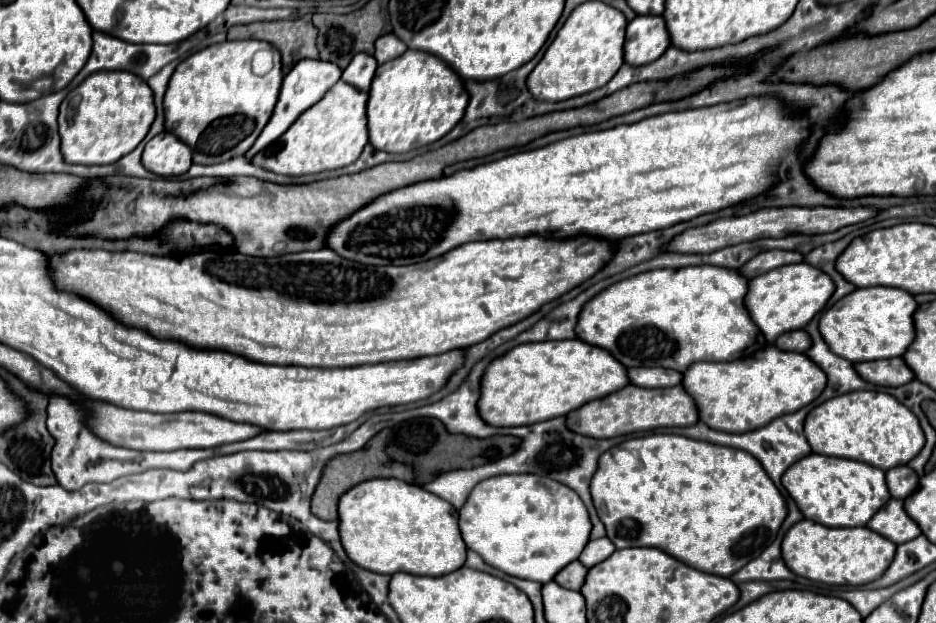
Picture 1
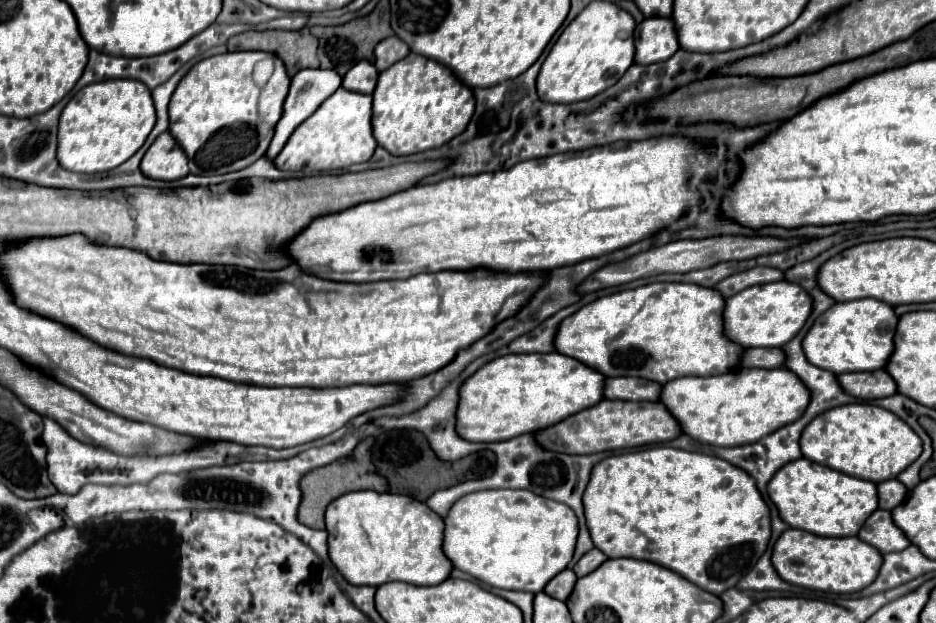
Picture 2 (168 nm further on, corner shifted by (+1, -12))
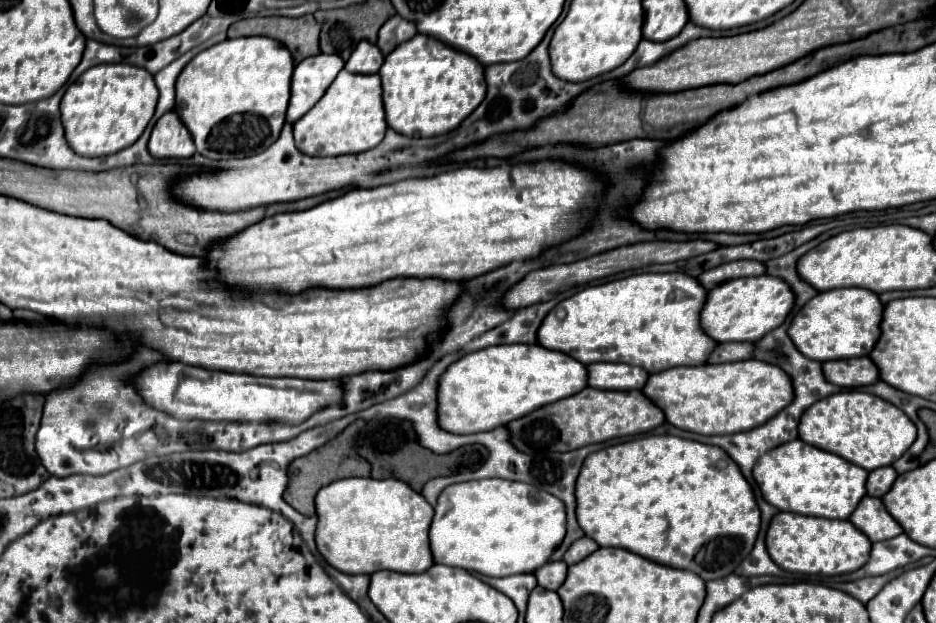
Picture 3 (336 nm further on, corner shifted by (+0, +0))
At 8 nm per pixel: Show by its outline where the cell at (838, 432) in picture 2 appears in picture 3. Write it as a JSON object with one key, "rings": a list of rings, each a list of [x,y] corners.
{"rings":[[[841,391],[813,403],[799,421],[799,439],[873,471],[897,461],[915,441],[917,429],[911,419],[875,395],[863,391]]]}

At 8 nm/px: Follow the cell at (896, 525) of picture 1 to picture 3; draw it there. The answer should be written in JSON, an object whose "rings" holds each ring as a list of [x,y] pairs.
{"rings":[[[863,497],[857,509],[851,513],[849,521],[873,543],[881,539],[891,539],[893,535],[899,535],[903,531],[901,525],[887,513],[881,499],[875,497]]]}

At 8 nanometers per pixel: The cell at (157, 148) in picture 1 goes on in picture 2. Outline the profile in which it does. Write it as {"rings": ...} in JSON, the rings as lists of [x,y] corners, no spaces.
{"rings":[[[166,131],[146,151],[140,169],[146,177],[160,181],[176,181],[188,175],[188,159],[184,151],[180,151],[176,139],[172,139],[172,135]]]}

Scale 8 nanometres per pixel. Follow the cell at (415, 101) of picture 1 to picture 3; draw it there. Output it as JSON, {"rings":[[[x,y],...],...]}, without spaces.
{"rings":[[[417,33],[407,43],[401,43],[397,51],[389,53],[379,71],[389,127],[397,129],[397,133],[417,137],[433,137],[457,129],[485,99],[487,83],[483,69],[485,67],[477,63],[477,59],[439,39]]]}

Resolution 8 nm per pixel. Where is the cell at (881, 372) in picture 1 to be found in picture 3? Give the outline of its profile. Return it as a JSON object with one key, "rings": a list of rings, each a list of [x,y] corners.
{"rings":[[[869,357],[825,361],[823,375],[829,383],[839,387],[863,387],[879,379],[879,371]]]}

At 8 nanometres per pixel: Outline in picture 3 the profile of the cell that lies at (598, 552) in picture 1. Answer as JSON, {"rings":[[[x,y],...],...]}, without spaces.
{"rings":[[[581,537],[581,539],[577,539],[577,541],[575,541],[567,551],[565,551],[563,561],[565,561],[567,565],[579,563],[579,561],[585,559],[587,555],[591,555],[597,547],[599,547],[599,545],[593,543],[593,539],[589,539],[589,537]]]}

